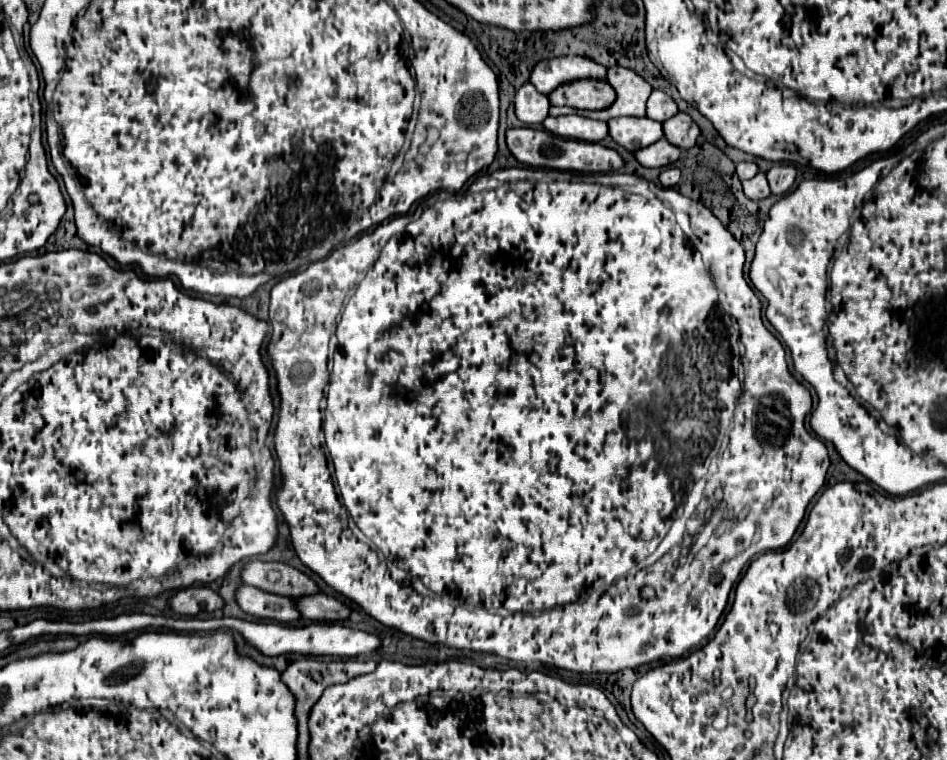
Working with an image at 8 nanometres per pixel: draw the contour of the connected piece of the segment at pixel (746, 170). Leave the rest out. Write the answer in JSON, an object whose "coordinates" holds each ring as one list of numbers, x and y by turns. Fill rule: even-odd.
{"coordinates":[[739,162,739,164,737,164,737,176,739,176,741,180,753,178,757,172,759,172,759,168,757,168,755,162]]}

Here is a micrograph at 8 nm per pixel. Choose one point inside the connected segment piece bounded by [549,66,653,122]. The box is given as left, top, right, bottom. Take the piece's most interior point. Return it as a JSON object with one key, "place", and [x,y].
{"place":[632,92]}

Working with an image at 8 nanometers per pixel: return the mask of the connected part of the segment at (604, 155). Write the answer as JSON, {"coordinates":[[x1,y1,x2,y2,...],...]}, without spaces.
{"coordinates":[[511,128,507,130,507,148,517,158,517,162,533,168,553,168,553,170,575,170,575,172,613,172,623,168,621,156,601,144,575,142,559,138,545,130,535,128]]}

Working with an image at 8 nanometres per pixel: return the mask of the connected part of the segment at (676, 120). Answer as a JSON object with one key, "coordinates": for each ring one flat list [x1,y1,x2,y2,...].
{"coordinates":[[679,112,673,118,663,122,663,134,665,134,665,140,669,140,673,146,683,150,683,148,695,146,701,130,697,128,697,124,691,120,689,114]]}

